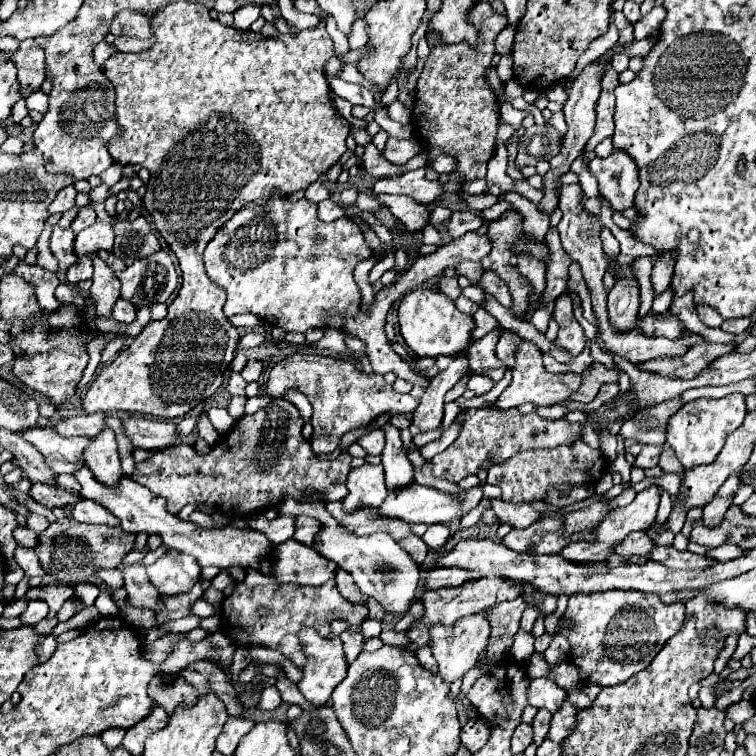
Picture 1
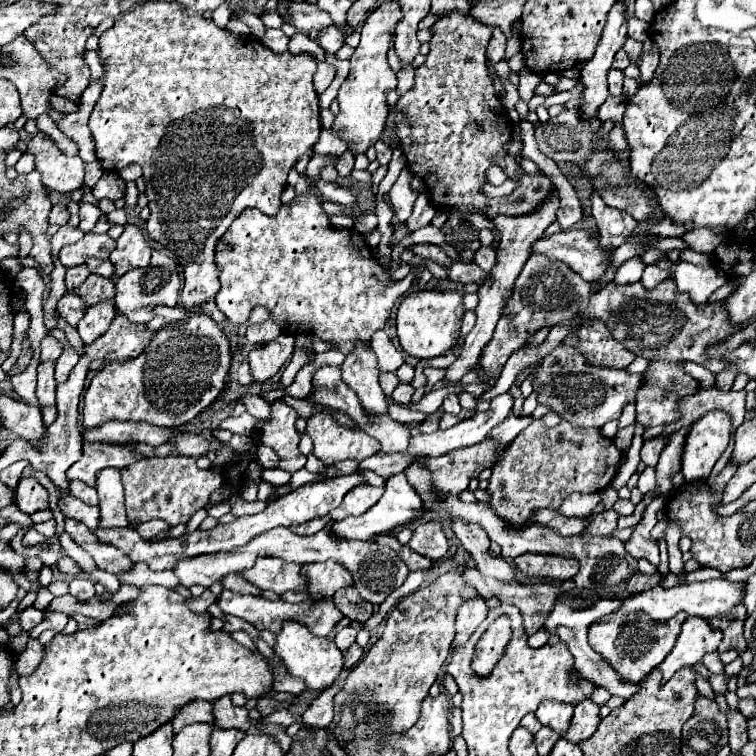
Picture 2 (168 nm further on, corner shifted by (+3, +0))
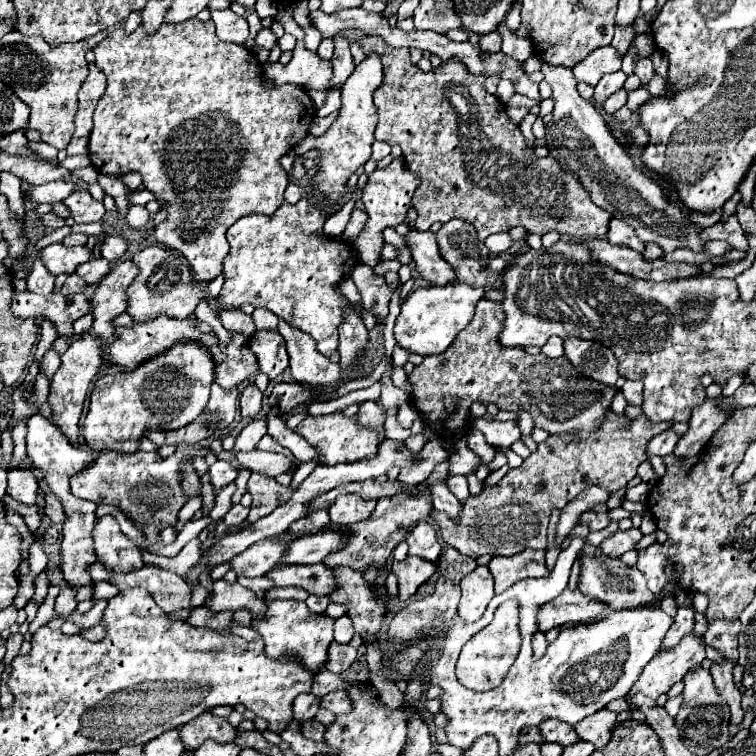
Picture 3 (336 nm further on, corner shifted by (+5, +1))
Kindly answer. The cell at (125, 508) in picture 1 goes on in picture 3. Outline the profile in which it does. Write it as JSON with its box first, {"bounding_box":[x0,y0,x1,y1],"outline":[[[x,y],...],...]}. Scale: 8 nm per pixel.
{"bounding_box":[266,563,336,595],"outline":[[[318,563],[318,565],[282,565],[266,573],[270,581],[278,587],[302,587],[314,595],[328,595],[336,589],[336,581],[332,571]]]}

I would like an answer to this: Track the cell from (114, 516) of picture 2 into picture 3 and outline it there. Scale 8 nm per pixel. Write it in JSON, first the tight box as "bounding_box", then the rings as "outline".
{"bounding_box":[92,515,144,571],"outline":[[[112,515],[96,519],[92,539],[94,551],[96,555],[100,555],[100,563],[104,563],[108,569],[130,571],[144,565],[140,549],[120,531],[120,525]]]}

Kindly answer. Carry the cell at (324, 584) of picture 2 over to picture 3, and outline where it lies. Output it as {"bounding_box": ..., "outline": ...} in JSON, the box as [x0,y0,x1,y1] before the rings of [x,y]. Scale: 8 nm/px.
{"bounding_box":[328,565,386,637],"outline":[[[340,565],[334,567],[332,571],[338,587],[328,595],[330,601],[346,605],[348,617],[352,619],[358,635],[372,633],[374,637],[378,637],[382,615],[386,613],[384,603],[378,603],[378,599],[372,597],[370,583],[364,583],[360,571]]]}

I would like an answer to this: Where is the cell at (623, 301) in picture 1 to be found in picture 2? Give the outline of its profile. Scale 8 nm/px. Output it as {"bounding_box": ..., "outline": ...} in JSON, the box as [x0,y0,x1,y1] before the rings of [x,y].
{"bounding_box":[614,256,646,284],"outline":[[[636,256],[636,258],[624,262],[624,264],[616,270],[614,282],[616,282],[616,284],[634,284],[634,282],[640,280],[644,268],[646,268],[646,264],[642,262],[642,258]]]}

